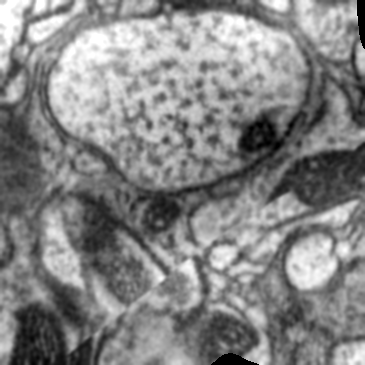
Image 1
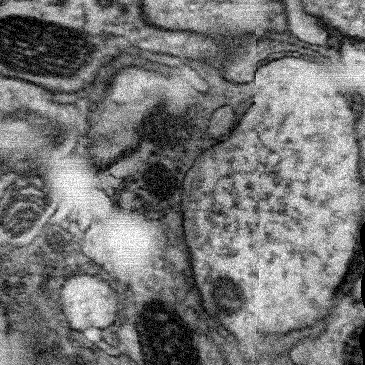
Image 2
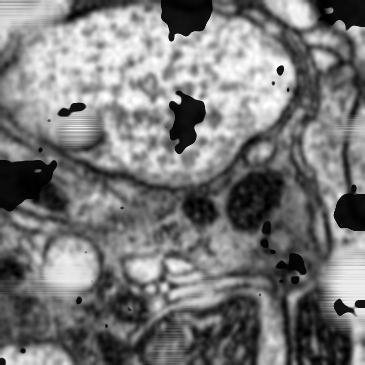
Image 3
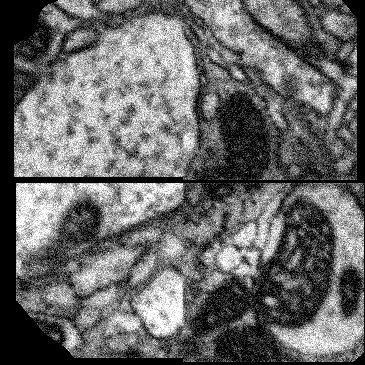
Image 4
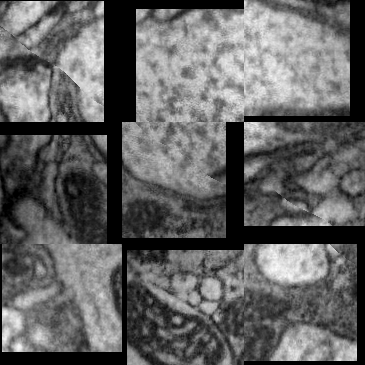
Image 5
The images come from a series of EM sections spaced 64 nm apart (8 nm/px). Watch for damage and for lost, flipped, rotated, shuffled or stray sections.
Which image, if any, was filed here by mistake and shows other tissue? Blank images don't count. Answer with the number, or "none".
none

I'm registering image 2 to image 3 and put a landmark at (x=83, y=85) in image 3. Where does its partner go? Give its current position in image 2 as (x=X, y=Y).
(x=272, y=272)

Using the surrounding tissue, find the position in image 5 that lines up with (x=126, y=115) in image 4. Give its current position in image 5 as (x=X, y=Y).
(x=193, y=91)

